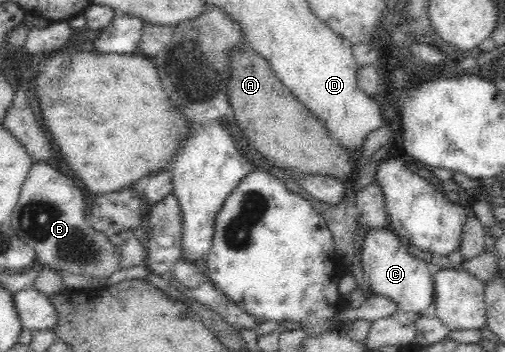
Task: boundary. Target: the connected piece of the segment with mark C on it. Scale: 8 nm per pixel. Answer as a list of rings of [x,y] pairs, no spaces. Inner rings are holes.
[[[388,228],[383,229],[367,229],[365,237],[361,241],[359,263],[361,269],[365,273],[366,286],[373,290],[374,294],[385,296],[400,305],[400,311],[408,313],[411,316],[418,316],[433,303],[435,299],[435,289],[432,280],[432,275],[429,272],[429,267],[413,253],[409,252],[409,244],[397,236]]]

